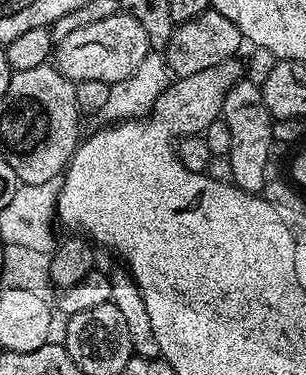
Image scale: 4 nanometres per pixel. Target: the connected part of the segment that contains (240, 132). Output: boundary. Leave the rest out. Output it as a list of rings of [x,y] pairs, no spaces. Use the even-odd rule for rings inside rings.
[[[247,78],[237,80],[226,94],[222,118],[230,126],[230,150],[226,157],[228,168],[232,171],[231,183],[244,192],[263,193],[266,182],[265,167],[269,157],[269,147],[273,140],[272,125],[274,117],[264,101],[264,90]]]

